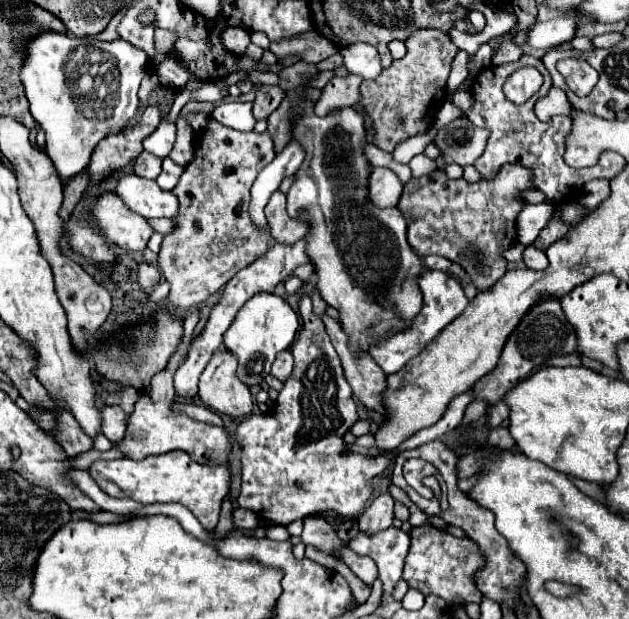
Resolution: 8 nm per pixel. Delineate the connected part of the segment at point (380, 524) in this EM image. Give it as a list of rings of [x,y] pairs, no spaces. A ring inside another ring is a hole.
[[[384,492],[372,500],[372,504],[358,516],[360,530],[366,532],[378,532],[390,526],[394,520],[394,500],[390,492]]]

